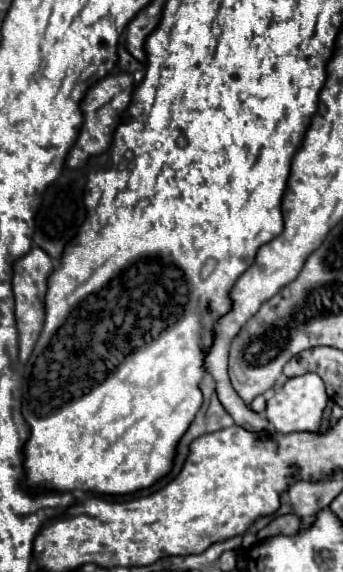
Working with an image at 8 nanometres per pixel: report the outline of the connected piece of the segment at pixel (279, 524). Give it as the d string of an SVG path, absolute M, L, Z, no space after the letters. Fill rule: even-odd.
M286 514L286 516L278 516L276 520L272 520L266 528L262 528L258 532L258 538L266 540L266 538L272 538L272 536L278 536L278 534L284 534L284 536L292 536L300 530L300 518L296 514Z

